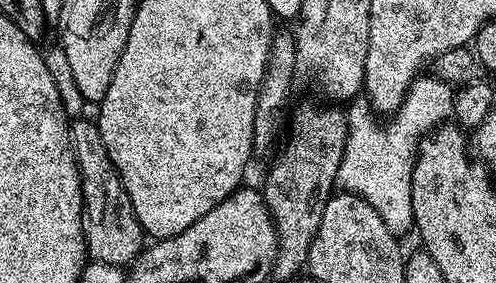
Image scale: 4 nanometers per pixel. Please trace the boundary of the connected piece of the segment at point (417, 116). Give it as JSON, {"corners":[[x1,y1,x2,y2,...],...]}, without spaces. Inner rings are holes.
{"corners":[[423,73,412,81,398,111,384,122,388,122,384,127,375,124,376,116,366,102,355,101,348,106,351,108,346,108,347,140,335,173,338,186,369,201,393,232,412,230,415,218,411,200,411,170,415,164,415,152,419,140,452,114,452,98,452,84,436,79,434,74]]}

